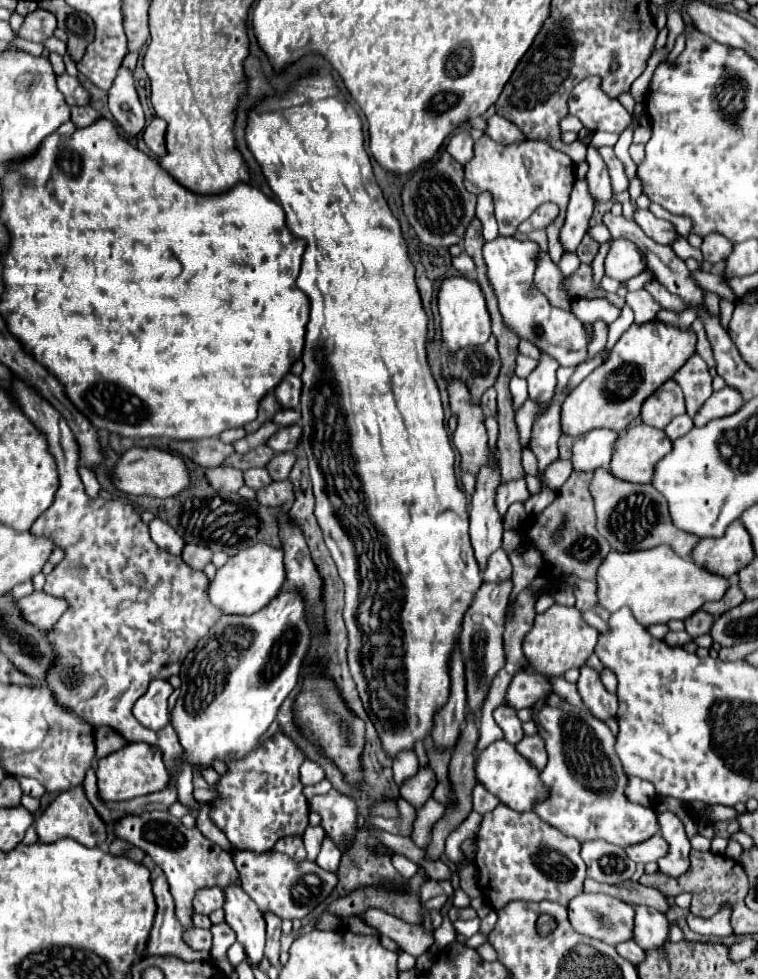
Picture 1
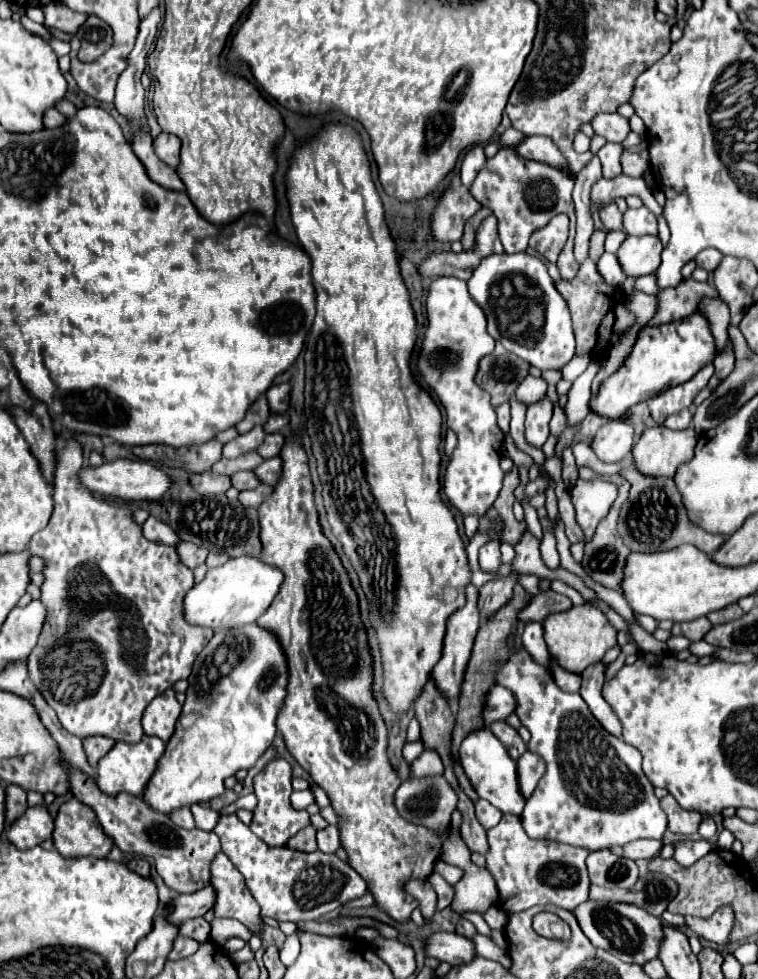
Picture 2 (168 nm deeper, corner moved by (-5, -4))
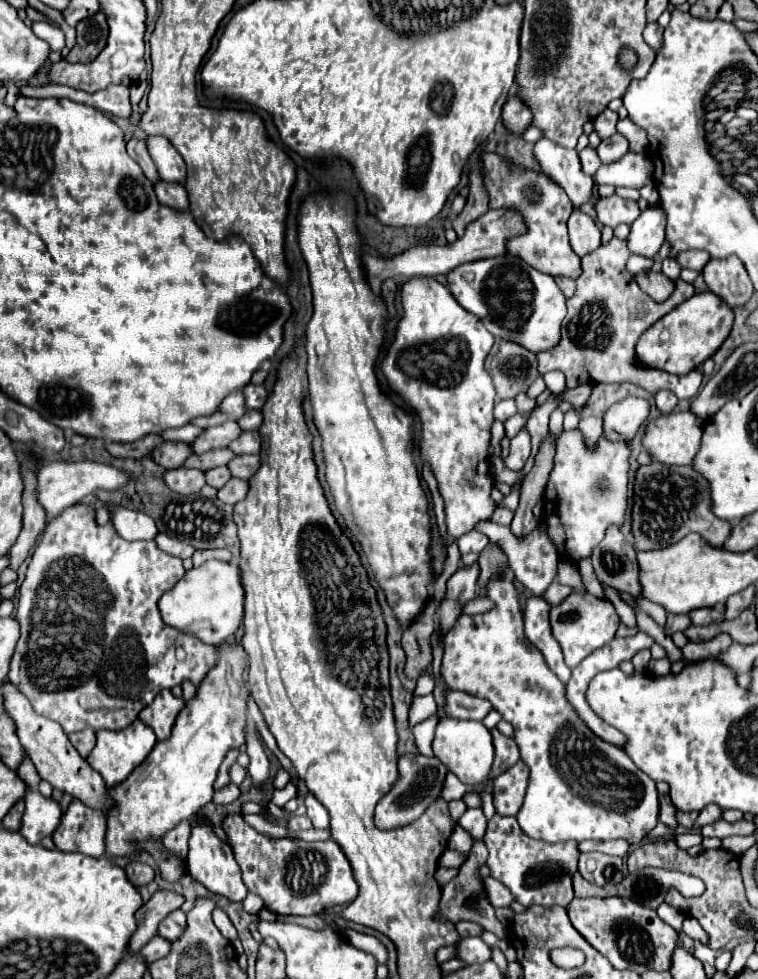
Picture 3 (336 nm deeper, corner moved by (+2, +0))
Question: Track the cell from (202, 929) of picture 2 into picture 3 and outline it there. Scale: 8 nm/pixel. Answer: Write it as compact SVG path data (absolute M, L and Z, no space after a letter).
M177 910L177 912L171 912L161 924L159 924L159 936L165 936L167 940L177 940L187 928L187 914Z

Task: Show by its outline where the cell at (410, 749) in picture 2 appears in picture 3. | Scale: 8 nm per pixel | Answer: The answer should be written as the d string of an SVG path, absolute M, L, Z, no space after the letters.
M427 694L427 696L421 696L421 698L415 698L413 700L413 706L409 710L409 726L415 728L421 720L427 720L435 714L437 710L437 704L433 700L433 694Z

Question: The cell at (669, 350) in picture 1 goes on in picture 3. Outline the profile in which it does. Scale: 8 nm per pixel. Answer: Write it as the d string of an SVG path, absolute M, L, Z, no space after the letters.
M713 292L693 294L675 310L647 328L635 346L635 364L639 368L655 368L667 374L683 376L703 364L729 336L733 324L733 310Z

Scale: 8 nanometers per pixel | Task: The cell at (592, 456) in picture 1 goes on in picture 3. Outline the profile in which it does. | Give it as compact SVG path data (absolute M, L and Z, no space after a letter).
M625 398L613 404L603 416L603 436L613 442L629 442L647 420L649 402L643 398Z

